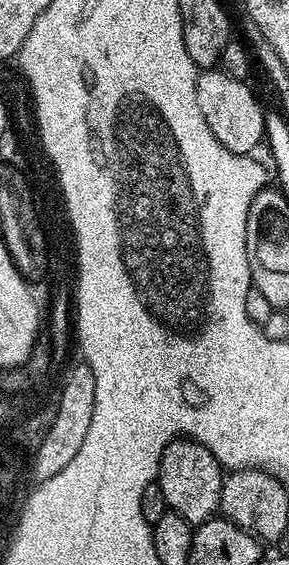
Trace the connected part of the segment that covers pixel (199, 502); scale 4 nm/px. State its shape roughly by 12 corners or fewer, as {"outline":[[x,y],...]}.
{"outline":[[189,438],[166,445],[156,482],[192,526],[219,511],[224,469]]}

